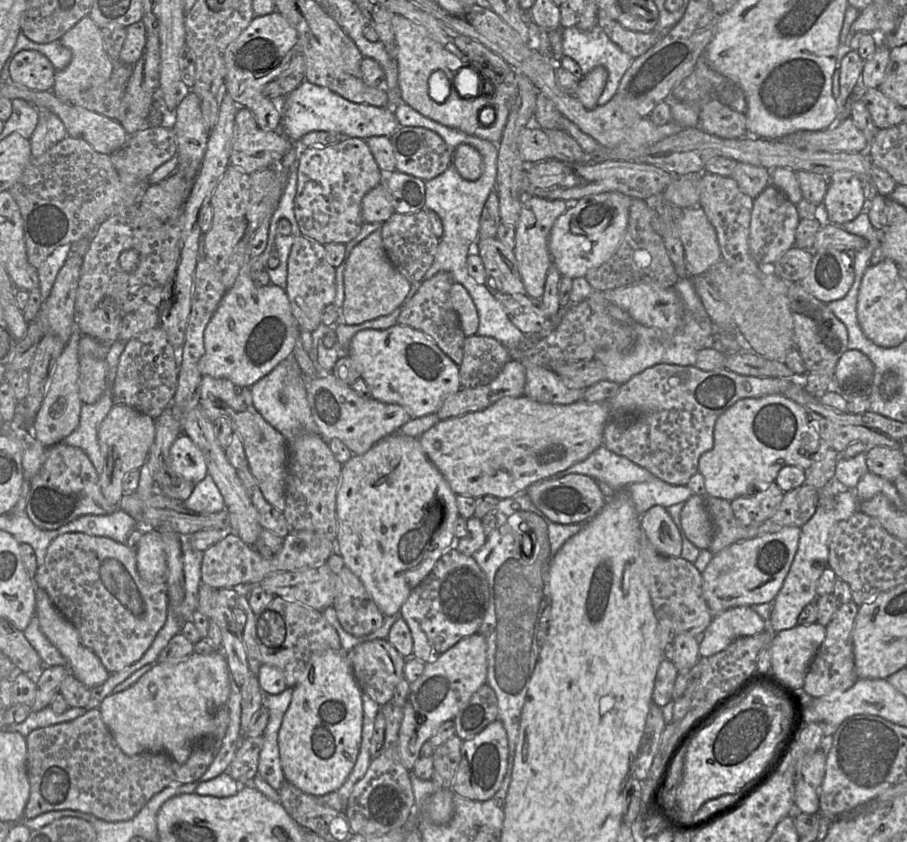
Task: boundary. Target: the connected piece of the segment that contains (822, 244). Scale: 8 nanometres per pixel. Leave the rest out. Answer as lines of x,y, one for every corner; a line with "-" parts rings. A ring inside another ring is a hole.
825,222
814,238
813,252
834,248
845,251
853,260
854,253
864,248
867,240
861,236
845,231
841,226

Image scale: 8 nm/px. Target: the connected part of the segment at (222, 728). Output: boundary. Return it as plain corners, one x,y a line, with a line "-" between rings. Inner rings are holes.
228,707
219,708
215,714
215,730
199,742
184,764
177,763
171,756
163,752
126,755
105,725
99,709
88,710
69,722
35,729
26,736
30,795
23,817
32,819
49,811
70,809
92,814
109,822
131,820
154,795
164,788
198,782
201,779
221,749
229,721

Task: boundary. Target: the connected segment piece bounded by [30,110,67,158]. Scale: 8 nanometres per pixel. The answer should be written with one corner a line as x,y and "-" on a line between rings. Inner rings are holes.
46,110
45,121
38,121
30,138
32,158
43,155
66,136
67,132
62,120
56,114

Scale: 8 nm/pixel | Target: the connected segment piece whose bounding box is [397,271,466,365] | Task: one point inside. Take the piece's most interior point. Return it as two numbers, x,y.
430,310

